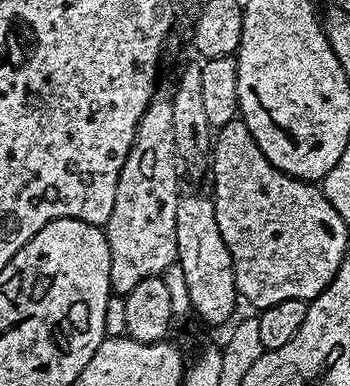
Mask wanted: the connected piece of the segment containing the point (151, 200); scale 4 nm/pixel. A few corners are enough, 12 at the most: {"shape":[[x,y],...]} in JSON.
{"shape":[[173,105],[145,109],[105,228],[112,292],[177,263]]}

